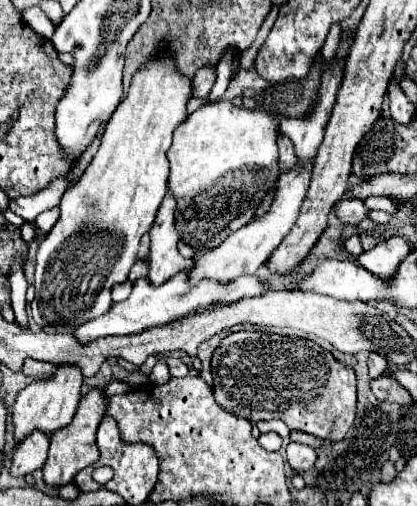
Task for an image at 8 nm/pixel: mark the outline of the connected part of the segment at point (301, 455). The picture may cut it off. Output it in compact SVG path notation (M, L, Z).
M288 443L286 447L286 457L288 457L288 463L294 471L304 471L304 469L310 469L316 461L316 453L312 447L308 445L300 445L300 443Z

